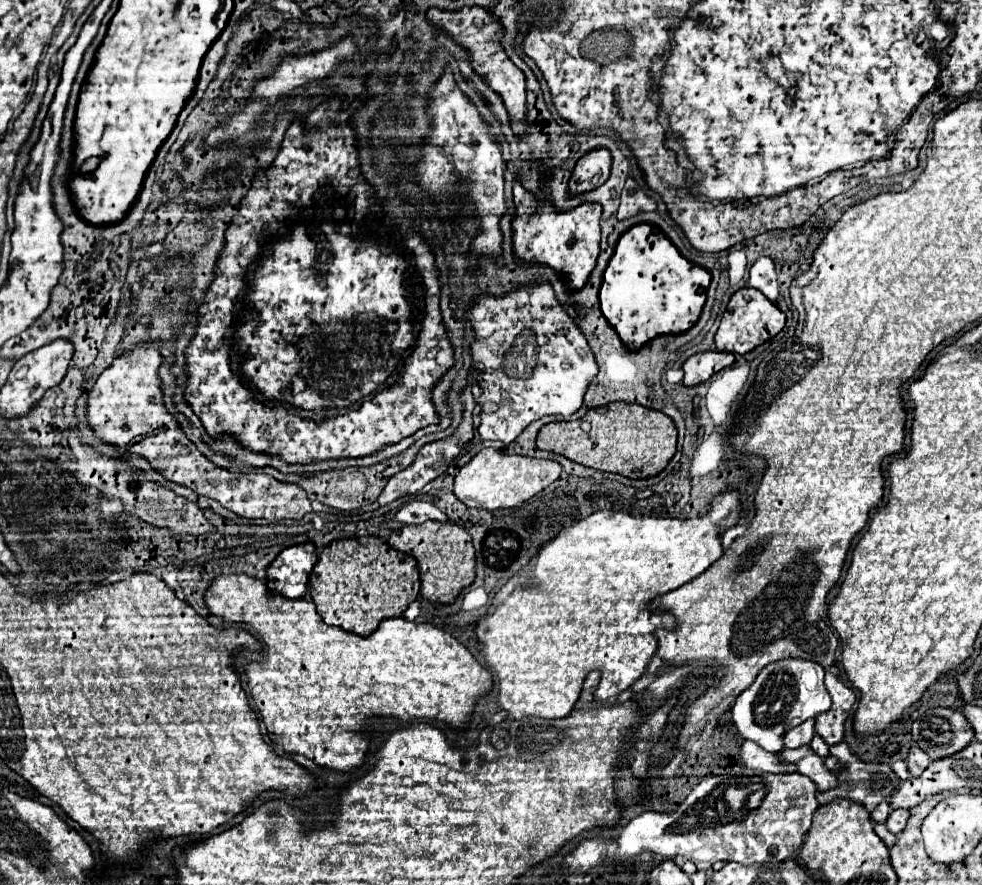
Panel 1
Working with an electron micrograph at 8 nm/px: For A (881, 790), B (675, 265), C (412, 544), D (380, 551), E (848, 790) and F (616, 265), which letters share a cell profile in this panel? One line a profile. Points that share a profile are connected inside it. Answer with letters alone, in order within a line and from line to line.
A E
B F
C
D

